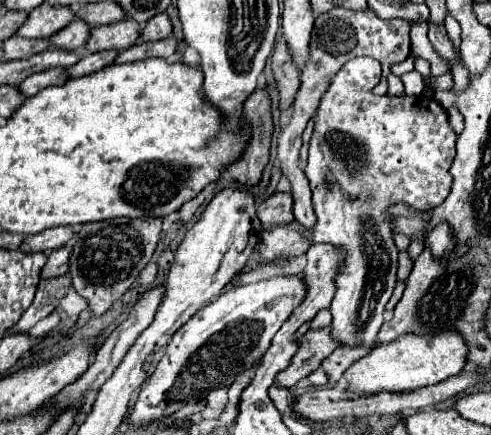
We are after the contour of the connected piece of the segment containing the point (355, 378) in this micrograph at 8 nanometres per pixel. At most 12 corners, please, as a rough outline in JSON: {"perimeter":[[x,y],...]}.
{"perimeter":[[456,331],[402,335],[346,369],[348,391],[404,393],[458,375]]}

